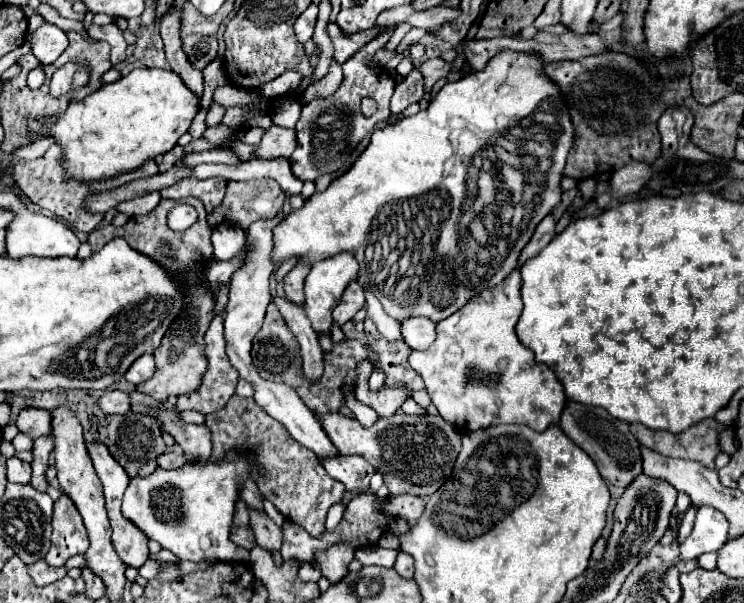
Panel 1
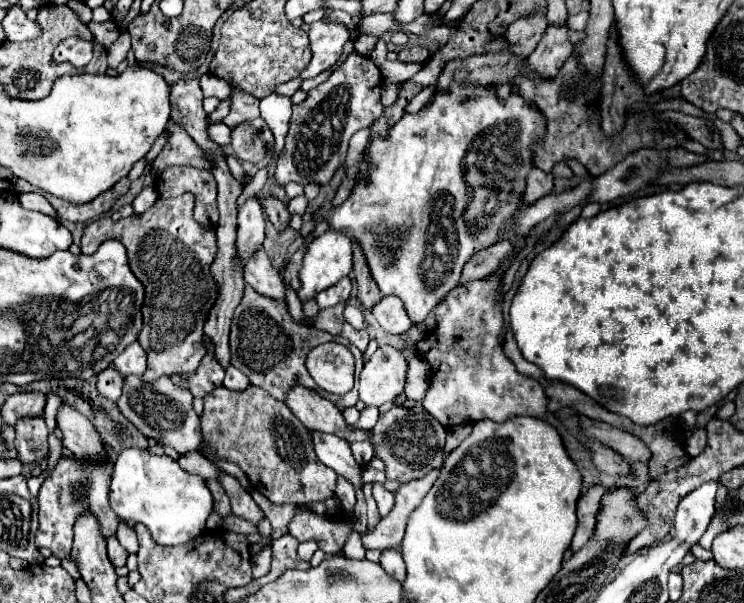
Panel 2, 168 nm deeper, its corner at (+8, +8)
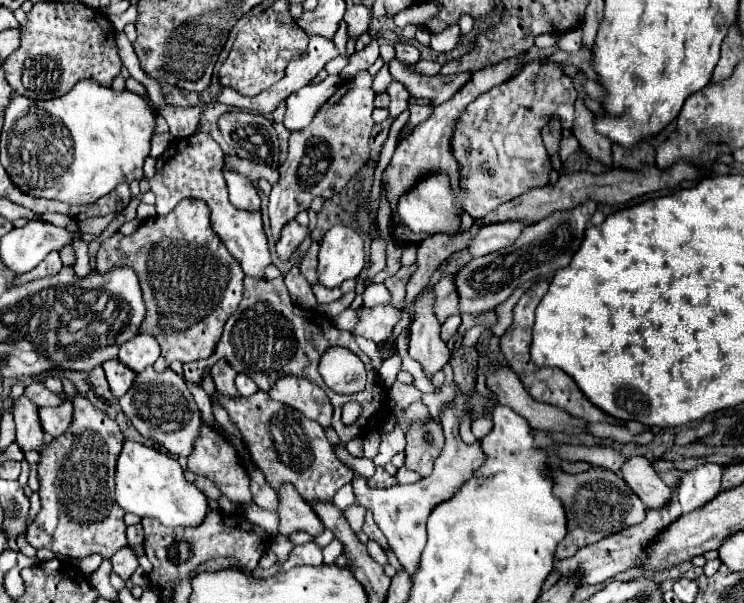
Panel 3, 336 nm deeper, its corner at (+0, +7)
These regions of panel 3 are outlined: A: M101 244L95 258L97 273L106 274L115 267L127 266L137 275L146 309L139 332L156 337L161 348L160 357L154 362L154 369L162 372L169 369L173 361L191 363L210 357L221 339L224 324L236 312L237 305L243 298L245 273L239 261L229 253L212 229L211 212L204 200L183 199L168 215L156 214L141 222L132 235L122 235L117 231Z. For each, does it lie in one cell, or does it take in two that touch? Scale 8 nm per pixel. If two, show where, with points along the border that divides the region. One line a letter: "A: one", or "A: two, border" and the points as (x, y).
A: one

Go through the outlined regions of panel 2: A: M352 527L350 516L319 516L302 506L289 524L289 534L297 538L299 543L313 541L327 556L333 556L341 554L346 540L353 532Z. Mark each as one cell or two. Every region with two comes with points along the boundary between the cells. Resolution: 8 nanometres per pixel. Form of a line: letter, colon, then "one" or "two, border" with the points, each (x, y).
A: one

